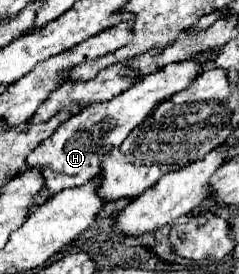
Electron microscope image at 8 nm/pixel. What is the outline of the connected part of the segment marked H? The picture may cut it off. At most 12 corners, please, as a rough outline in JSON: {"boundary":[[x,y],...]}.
{"boundary":[[218,50],[166,64],[108,102],[84,106],[28,154],[44,204],[98,176],[104,154]]}

